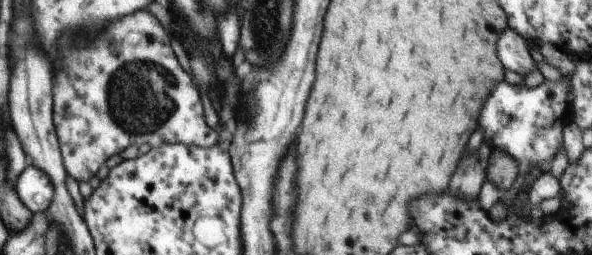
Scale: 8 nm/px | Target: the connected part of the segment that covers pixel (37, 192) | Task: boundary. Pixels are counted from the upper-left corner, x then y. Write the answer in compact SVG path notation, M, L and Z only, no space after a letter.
M28 166L26 172L16 180L18 194L34 212L44 212L53 202L54 187L52 178L45 172L40 172L34 166Z

